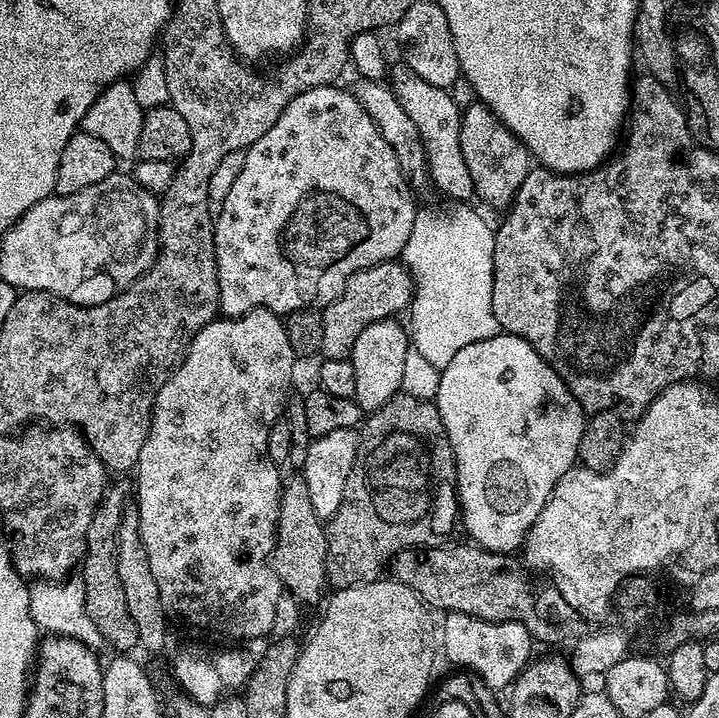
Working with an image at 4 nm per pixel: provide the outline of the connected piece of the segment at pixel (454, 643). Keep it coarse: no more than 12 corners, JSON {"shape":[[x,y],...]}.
{"shape":[[447,613],[449,662],[507,689],[533,659],[518,620]]}

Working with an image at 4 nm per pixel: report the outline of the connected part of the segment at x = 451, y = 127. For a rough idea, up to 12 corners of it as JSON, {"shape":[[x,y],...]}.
{"shape":[[405,66],[390,87],[422,138],[431,179],[452,202],[477,195],[449,89]]}

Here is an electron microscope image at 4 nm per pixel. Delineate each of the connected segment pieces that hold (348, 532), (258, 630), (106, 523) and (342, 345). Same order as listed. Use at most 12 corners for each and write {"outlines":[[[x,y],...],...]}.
{"outlines":[[[432,400],[363,421],[326,524],[333,589],[448,538],[456,459]],[[266,308],[210,321],[134,469],[161,606],[275,629],[298,357]],[[130,492],[98,502],[82,561],[86,614],[105,645],[139,645],[118,578],[118,528]],[[365,268],[323,309],[323,351],[351,353],[366,326],[407,313],[412,273]]]}

